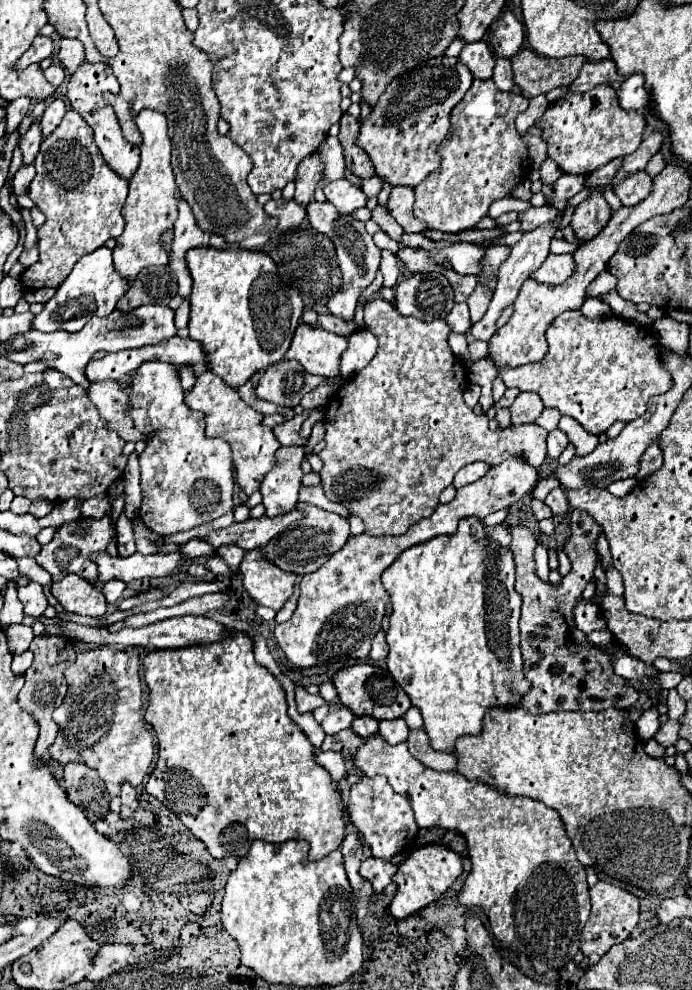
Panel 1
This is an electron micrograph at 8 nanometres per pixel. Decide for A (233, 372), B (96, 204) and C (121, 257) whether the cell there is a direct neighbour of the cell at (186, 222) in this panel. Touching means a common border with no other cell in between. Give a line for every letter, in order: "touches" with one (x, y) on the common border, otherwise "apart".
A: touches (189, 269)
B: apart
C: touches (178, 212)

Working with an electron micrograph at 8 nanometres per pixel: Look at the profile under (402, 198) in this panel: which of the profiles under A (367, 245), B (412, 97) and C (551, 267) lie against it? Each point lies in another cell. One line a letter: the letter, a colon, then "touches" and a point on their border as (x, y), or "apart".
A: apart
B: touches (403, 186)
C: apart

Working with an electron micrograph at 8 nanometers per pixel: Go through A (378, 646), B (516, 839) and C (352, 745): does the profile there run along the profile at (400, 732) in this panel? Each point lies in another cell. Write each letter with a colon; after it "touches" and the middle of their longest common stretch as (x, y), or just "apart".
A: apart
B: touches (387, 742)
C: apart

